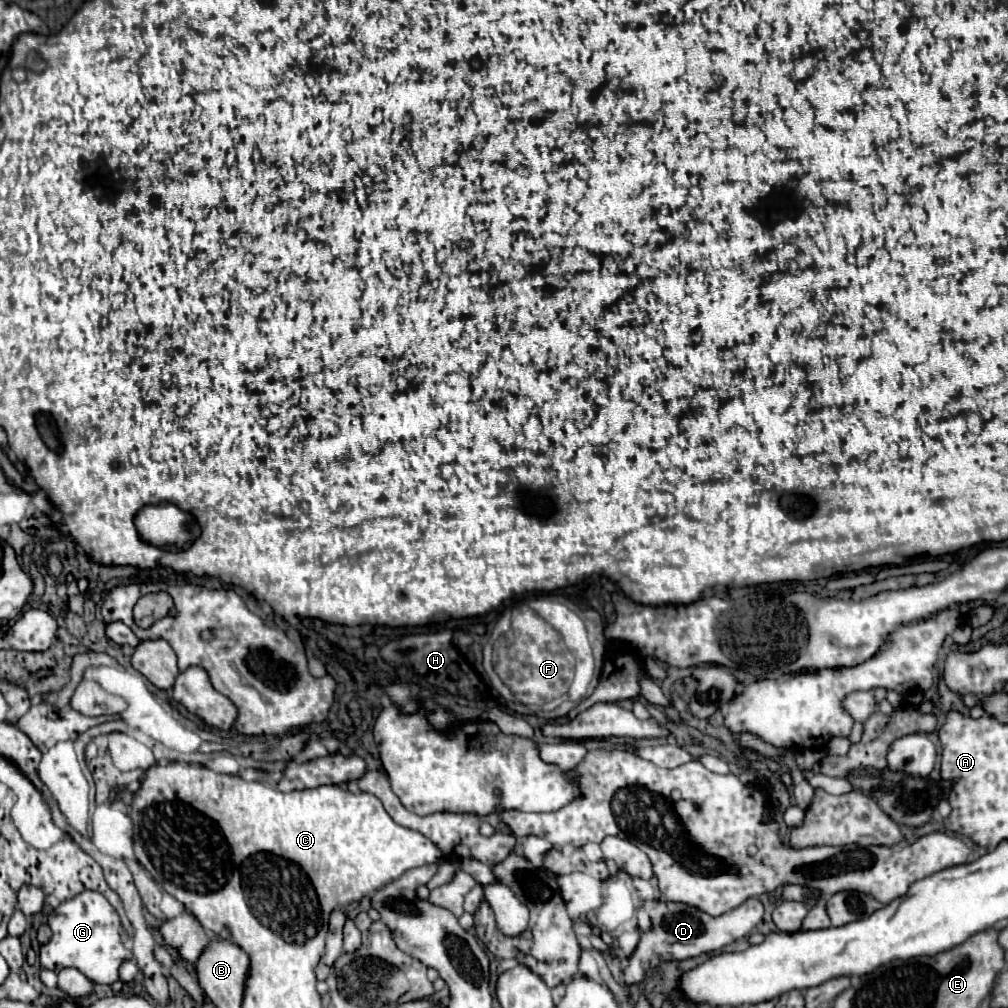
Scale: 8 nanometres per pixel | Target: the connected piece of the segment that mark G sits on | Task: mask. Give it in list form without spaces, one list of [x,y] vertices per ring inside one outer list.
[[[85,890],[79,896],[61,902],[61,906],[51,912],[49,926],[53,930],[53,936],[39,950],[39,962],[47,970],[59,972],[67,966],[73,966],[97,984],[113,984],[115,980],[119,980],[121,962],[133,958],[133,954],[123,948],[121,922],[117,912],[99,892]]]

